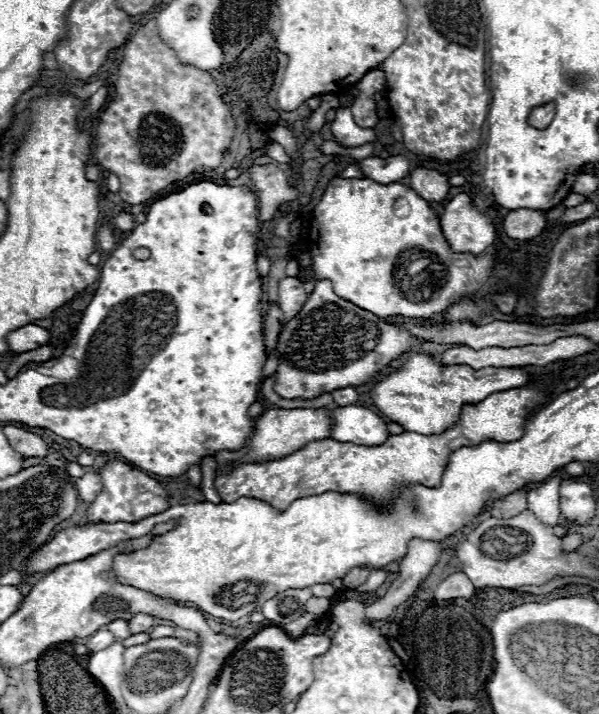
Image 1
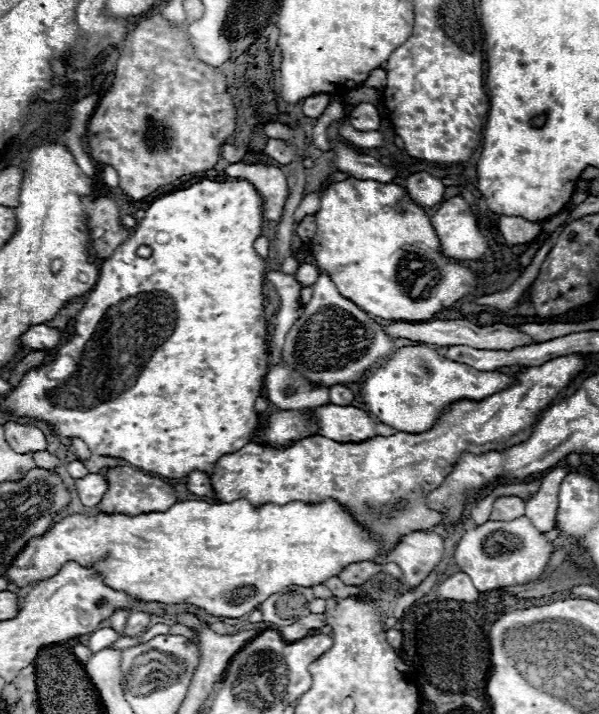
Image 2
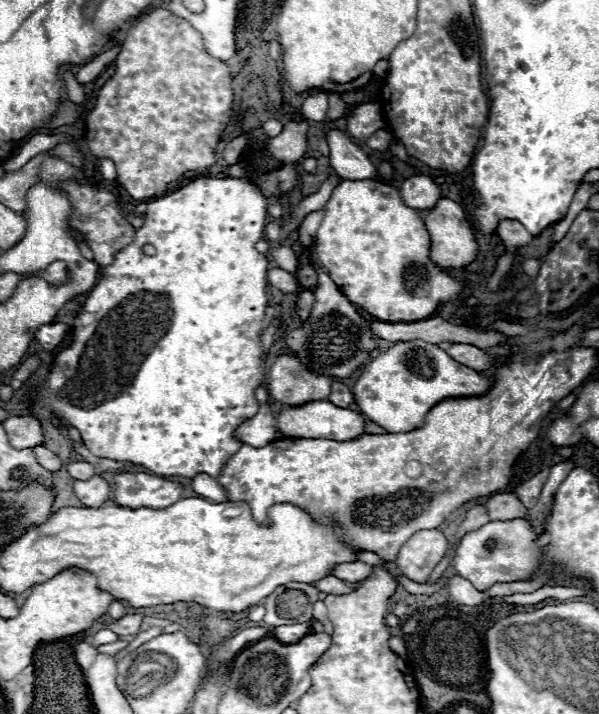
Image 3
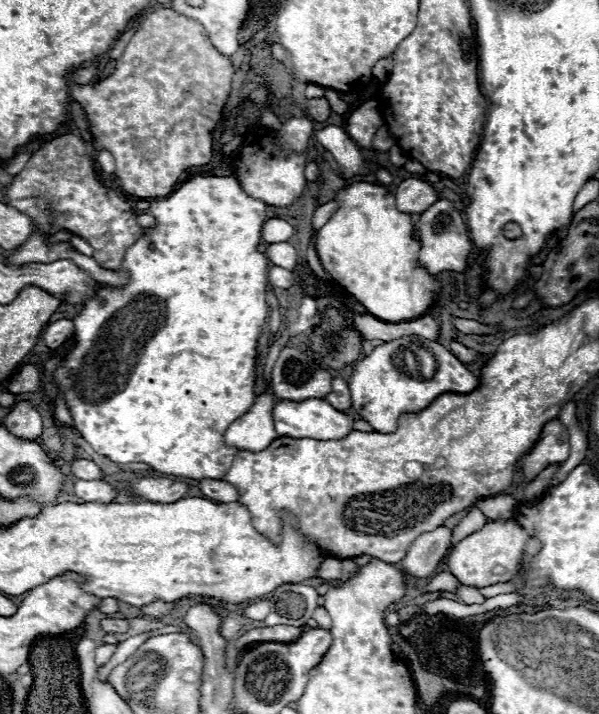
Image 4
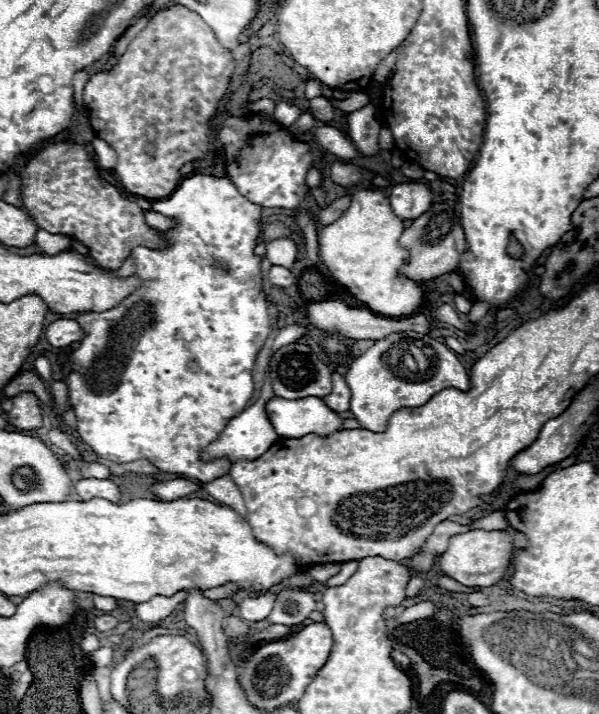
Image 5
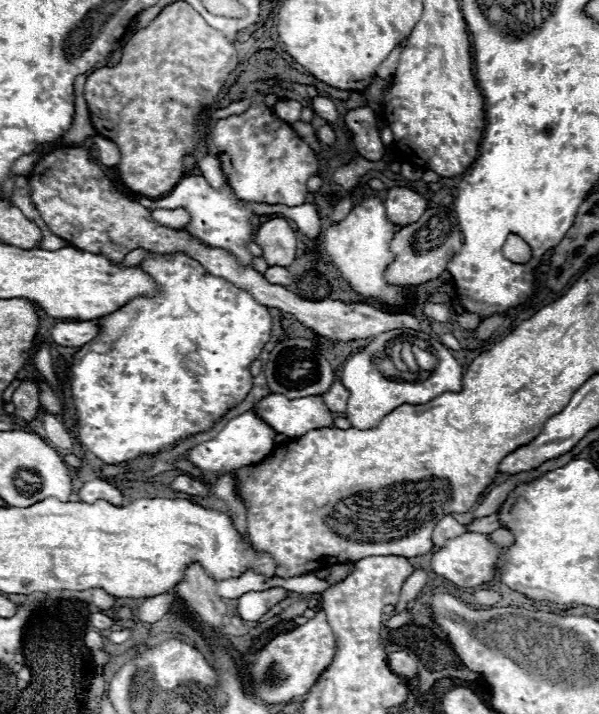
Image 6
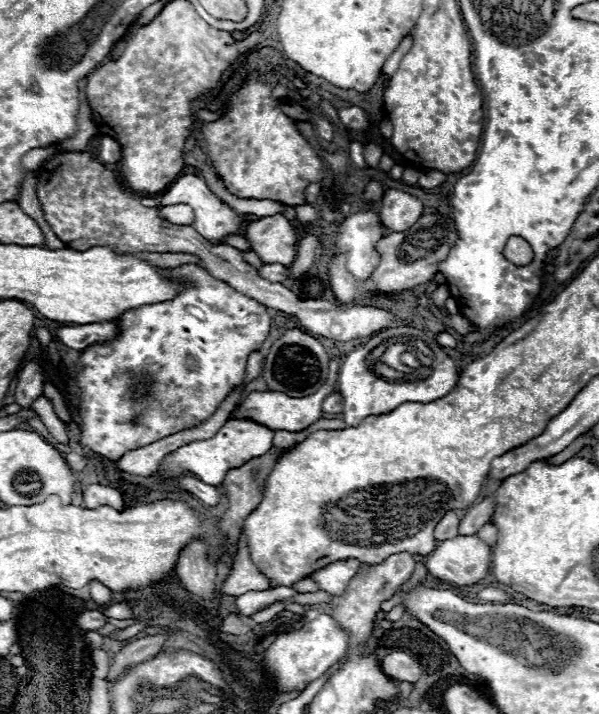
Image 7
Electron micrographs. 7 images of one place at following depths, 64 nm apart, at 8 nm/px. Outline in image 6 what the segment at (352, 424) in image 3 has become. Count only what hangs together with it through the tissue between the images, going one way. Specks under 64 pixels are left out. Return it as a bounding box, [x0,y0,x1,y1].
[252,394,334,438]

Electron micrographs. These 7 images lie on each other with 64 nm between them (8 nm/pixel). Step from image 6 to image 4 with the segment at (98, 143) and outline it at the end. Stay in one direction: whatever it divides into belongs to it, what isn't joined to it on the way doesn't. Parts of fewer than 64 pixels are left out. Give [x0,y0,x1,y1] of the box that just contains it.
[96,150,116,174]

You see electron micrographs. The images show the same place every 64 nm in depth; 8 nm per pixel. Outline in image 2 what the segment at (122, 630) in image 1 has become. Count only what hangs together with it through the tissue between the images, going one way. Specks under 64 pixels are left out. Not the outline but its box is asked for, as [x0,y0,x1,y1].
[108,610,128,636]

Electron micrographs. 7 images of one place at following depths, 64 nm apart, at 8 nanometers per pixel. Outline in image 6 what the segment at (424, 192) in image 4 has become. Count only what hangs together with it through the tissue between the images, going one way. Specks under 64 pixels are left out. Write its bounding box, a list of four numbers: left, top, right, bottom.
[384,188,428,228]

